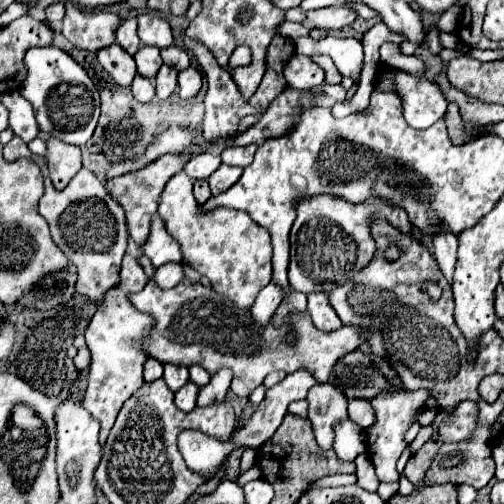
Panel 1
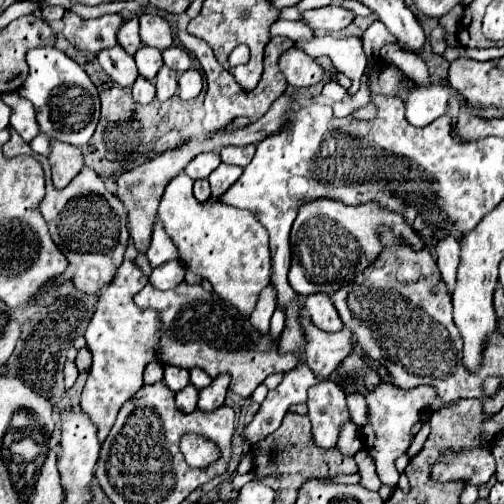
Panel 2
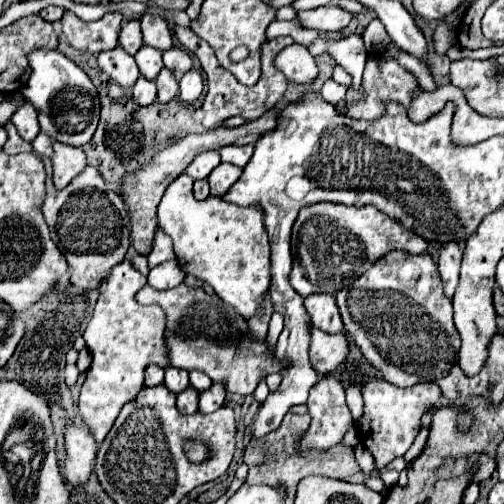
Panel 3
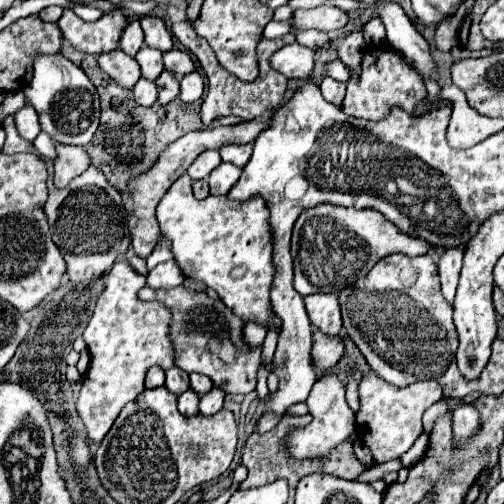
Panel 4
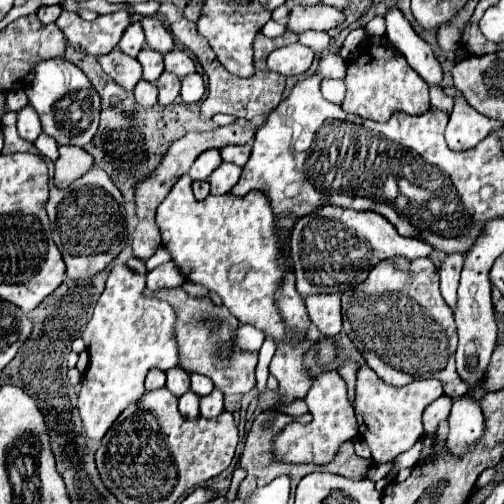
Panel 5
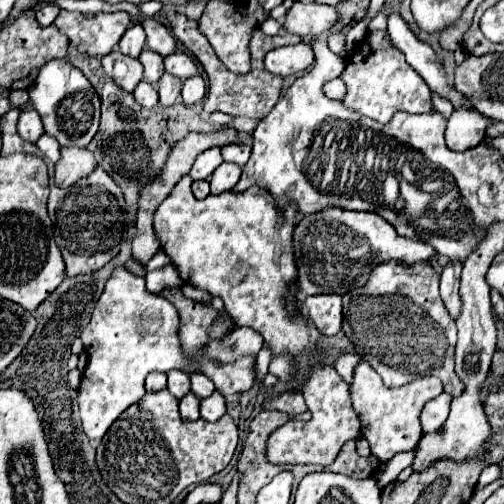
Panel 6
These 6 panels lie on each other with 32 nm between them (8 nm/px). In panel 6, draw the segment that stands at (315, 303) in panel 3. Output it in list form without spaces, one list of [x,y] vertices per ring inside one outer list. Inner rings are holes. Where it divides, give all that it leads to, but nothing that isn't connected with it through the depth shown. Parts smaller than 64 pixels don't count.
[[[318,294],[304,300],[308,318],[324,336],[334,336],[342,328],[342,298],[338,294]]]

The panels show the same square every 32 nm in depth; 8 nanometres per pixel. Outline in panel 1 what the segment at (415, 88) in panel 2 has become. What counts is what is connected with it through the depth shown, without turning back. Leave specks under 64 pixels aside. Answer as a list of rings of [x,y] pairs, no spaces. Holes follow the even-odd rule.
[[[382,68],[392,72],[396,94],[402,100],[404,118],[412,128],[428,128],[446,112],[446,98],[426,76],[416,76],[400,68]]]

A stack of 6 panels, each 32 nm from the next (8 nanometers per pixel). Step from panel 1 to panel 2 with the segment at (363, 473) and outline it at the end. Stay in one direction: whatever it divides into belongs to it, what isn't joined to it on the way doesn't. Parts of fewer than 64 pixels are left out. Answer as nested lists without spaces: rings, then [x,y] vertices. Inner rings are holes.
[[[360,450],[354,460],[356,460],[356,464],[358,464],[358,474],[360,474],[360,480],[362,480],[360,486],[364,486],[364,488],[376,492],[376,490],[380,488],[380,482],[376,482],[378,476],[376,476],[376,472],[374,472],[374,464],[372,464],[372,458],[368,456],[368,452],[366,452],[366,450]]]

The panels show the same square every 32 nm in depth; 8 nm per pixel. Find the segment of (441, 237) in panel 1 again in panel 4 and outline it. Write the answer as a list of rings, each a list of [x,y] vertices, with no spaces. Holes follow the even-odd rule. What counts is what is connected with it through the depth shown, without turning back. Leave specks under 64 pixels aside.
[[[446,248],[438,262],[442,294],[450,304],[454,302],[454,294],[456,294],[458,276],[460,276],[460,268],[462,268],[462,256],[464,256],[464,252],[460,248]]]

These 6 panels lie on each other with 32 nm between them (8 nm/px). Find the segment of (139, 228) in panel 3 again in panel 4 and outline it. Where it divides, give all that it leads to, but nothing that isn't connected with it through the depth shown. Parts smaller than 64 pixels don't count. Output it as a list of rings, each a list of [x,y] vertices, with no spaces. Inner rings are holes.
[[[272,112],[264,114],[262,120],[242,122],[238,126],[216,126],[216,128],[206,128],[206,130],[198,130],[198,132],[188,132],[182,138],[178,138],[176,142],[172,142],[166,150],[162,150],[160,156],[156,158],[156,162],[152,164],[152,168],[148,168],[140,176],[128,180],[132,212],[136,216],[136,226],[132,230],[132,248],[134,248],[134,252],[138,256],[142,256],[142,258],[150,256],[152,246],[156,246],[156,240],[160,236],[160,228],[158,228],[158,220],[156,220],[156,206],[162,200],[166,188],[170,188],[172,182],[176,182],[188,170],[188,166],[194,162],[194,158],[198,154],[202,154],[204,150],[220,150],[226,144],[248,144],[248,142],[254,142],[258,138],[258,134],[268,128],[270,122],[272,122]]]

